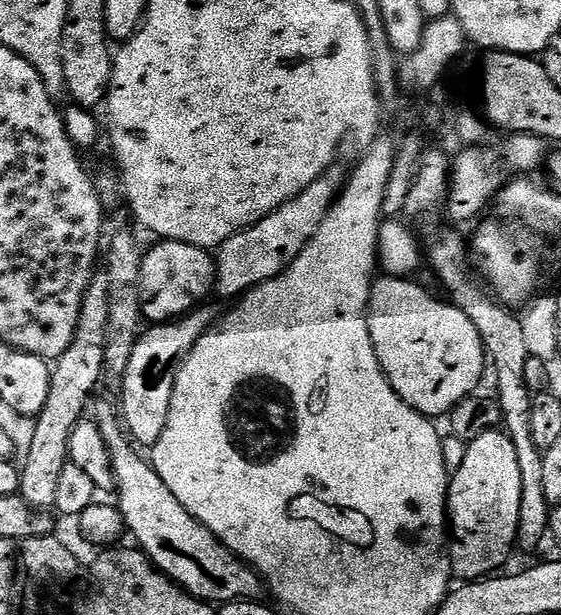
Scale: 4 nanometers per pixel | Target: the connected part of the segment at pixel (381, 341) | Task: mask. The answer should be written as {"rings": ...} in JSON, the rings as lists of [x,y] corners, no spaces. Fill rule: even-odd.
{"rings":[[[379,276],[372,281],[371,295],[367,301],[367,323],[369,324],[369,336],[373,340],[373,348],[377,352],[377,360],[381,364],[381,368],[385,372],[385,376],[389,380],[389,384],[393,388],[393,392],[397,392],[397,396],[401,396],[401,400],[405,400],[405,404],[409,404],[419,414],[424,414],[426,418],[439,420],[439,417],[450,415],[455,405],[461,400],[472,397],[476,393],[475,390],[479,386],[479,381],[483,378],[483,364],[485,366],[485,353],[481,336],[477,332],[477,328],[473,326],[473,322],[465,316],[464,312],[457,309],[450,301],[443,300],[438,302],[429,291],[423,286],[418,286],[415,280],[411,278],[388,278]]]}

